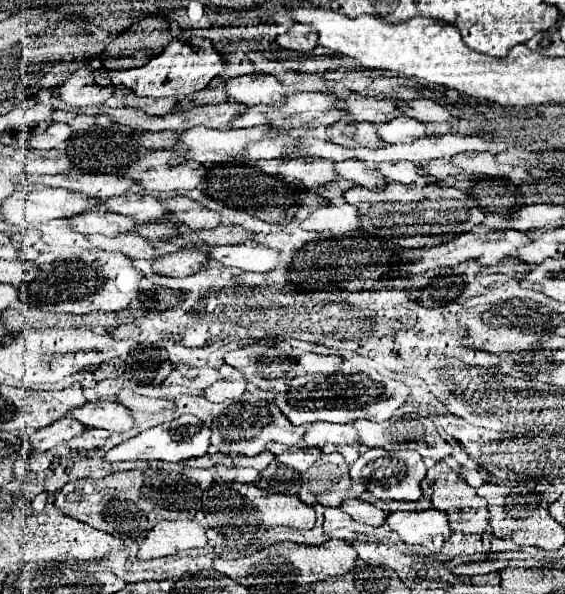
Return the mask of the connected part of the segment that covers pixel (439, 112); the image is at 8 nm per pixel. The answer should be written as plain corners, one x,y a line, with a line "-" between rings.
419,98
419,100
399,100
397,102
397,110
413,120
419,120
419,122
451,122
451,114
431,102
431,100
425,100
425,98

